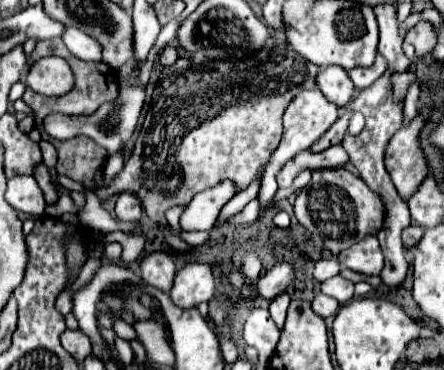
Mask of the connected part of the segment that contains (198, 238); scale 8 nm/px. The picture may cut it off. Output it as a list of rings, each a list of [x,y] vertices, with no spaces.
[[[216,226],[212,228],[212,230],[203,231],[203,232],[185,232],[185,231],[177,231],[176,229],[170,227],[170,233],[176,236],[180,236],[183,240],[188,240],[190,245],[198,246],[204,244],[204,242],[208,242],[208,238],[210,238],[210,234],[216,230]]]

